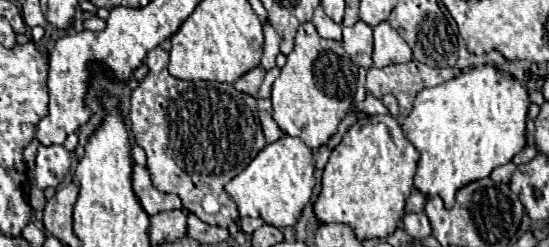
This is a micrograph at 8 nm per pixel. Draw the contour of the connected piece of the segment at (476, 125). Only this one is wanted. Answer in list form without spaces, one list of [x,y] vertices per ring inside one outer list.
[[[481,65],[461,73],[447,83],[429,87],[421,91],[415,99],[413,111],[403,121],[405,137],[421,153],[415,189],[425,195],[439,195],[445,201],[445,207],[453,207],[457,189],[465,187],[471,181],[487,177],[495,167],[509,163],[525,147],[525,121],[529,109],[529,95],[523,83],[519,83],[511,73],[497,69],[495,65]]]

